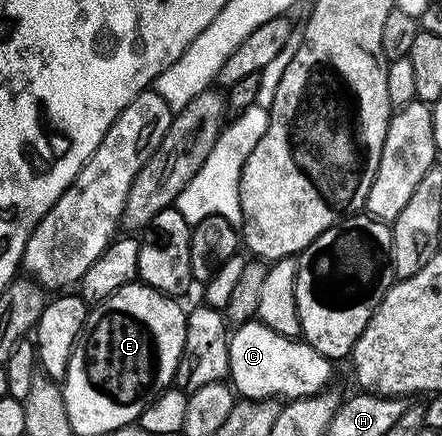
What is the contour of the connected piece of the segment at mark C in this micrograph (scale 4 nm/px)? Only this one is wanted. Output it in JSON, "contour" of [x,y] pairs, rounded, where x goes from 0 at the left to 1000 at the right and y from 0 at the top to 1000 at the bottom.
{"contour":[[[579,734],[548,739],[518,768],[516,874],[545,913],[665,917],[729,901],[753,858],[756,833],[688,782],[631,771]]]}

